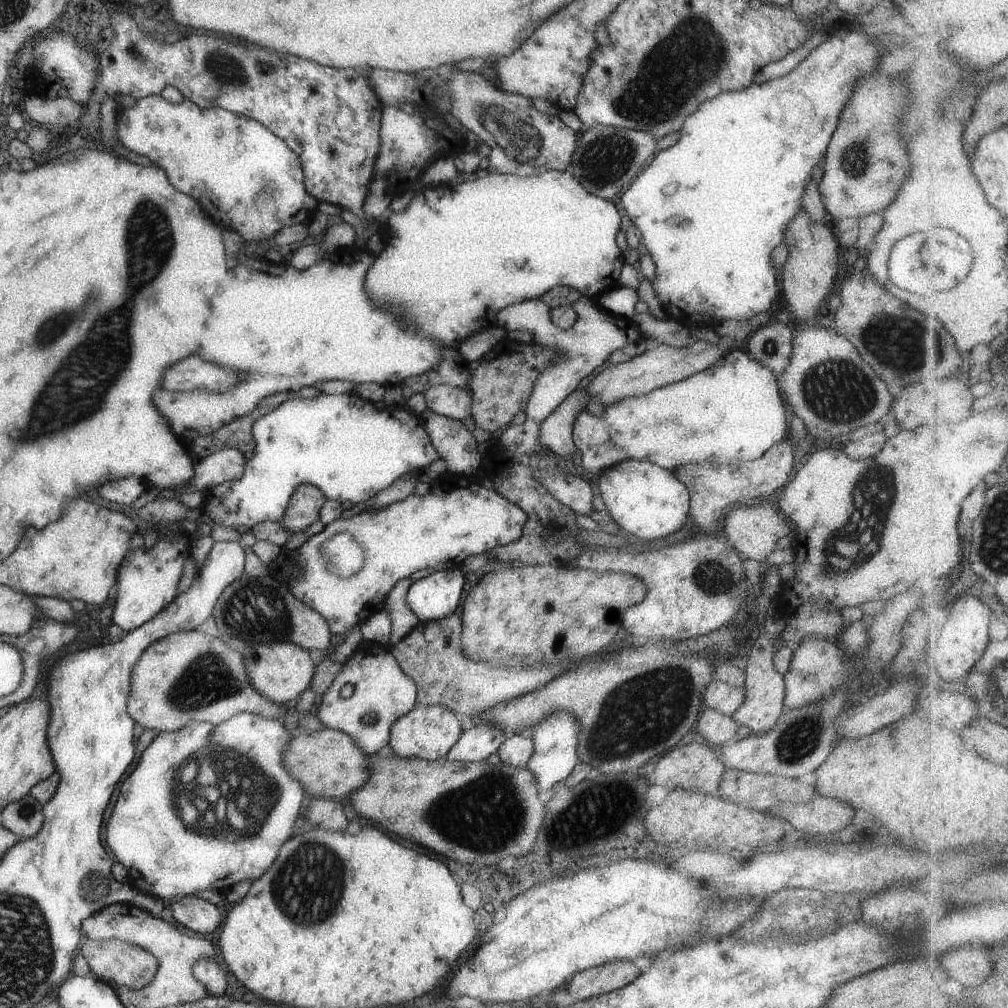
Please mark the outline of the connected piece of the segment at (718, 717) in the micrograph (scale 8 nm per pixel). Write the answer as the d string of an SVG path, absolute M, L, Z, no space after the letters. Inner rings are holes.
M705 709L701 710L697 719L697 732L705 742L712 742L722 746L734 740L733 735L738 724L729 716L723 713Z

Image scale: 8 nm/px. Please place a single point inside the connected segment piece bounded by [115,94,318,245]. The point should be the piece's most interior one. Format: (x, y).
(246, 179)

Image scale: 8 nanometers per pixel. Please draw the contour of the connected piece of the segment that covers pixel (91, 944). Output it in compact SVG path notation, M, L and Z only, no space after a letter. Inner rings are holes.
M87 939L79 948L78 954L86 960L90 974L103 982L107 982L112 987L140 989L154 977L158 967L158 960L150 952L119 939L102 941Z

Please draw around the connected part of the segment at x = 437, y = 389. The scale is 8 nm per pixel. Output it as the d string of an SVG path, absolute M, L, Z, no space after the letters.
M433 385L421 393L426 408L435 414L458 421L471 415L472 398L464 386Z

